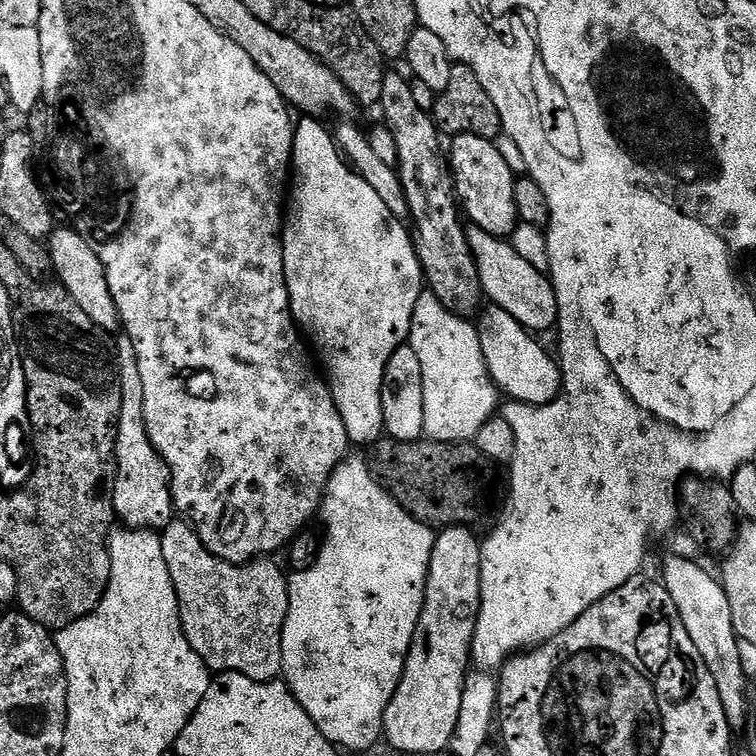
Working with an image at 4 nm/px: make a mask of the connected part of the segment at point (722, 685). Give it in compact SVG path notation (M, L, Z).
M672 556L664 564L662 583L665 590L674 598L674 606L686 626L686 634L702 654L710 678L718 688L718 698L722 698L722 710L726 710L726 722L734 730L744 730L750 719L748 713L748 688L746 670L742 670L742 658L738 655L740 637L734 630L734 618L730 618L730 602L726 590L719 579L716 580L700 564L687 560L684 556Z

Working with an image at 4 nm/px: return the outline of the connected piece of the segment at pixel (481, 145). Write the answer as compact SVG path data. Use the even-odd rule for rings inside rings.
M462 134L451 137L450 171L454 181L456 199L463 215L475 227L486 230L486 234L501 238L511 237L512 231L520 223L518 206L514 206L514 186L517 173L512 173L508 160L495 147L493 141L486 138L474 138L474 134Z

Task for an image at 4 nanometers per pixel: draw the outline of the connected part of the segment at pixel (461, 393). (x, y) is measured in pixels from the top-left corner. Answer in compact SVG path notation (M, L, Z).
M424 291L414 306L410 347L422 365L424 436L439 444L475 441L478 430L497 415L496 383L490 378L475 323L450 314L433 292Z

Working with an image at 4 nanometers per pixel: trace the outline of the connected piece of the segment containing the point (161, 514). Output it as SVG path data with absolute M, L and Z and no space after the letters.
M126 334L121 335L119 339L120 341L115 341L114 344L122 386L122 410L116 431L116 481L114 482L116 520L125 528L163 530L174 519L172 477L168 474L168 463L158 454L146 430L142 374L138 374L138 354Z

